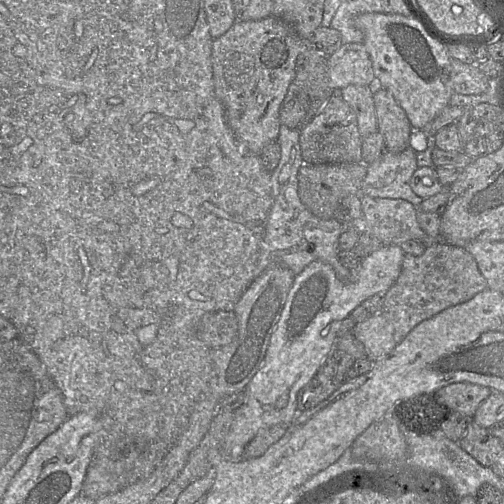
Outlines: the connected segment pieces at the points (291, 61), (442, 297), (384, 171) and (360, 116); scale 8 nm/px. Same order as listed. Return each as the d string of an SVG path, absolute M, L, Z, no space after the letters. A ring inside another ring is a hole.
M270 15L260 20L236 21L230 29L212 42L213 82L216 97L222 103L228 125L251 153L260 155L271 142L277 141L280 131L280 107L291 83L295 80L297 57L309 46L282 19Z
M434 241L427 245L420 256L404 255L398 279L384 293L381 312L392 324L394 339L398 344L420 322L448 307L470 300L487 288L487 281L474 256L465 247Z
M410 147L399 153L386 150L379 159L367 165L360 195L403 199L418 208L424 199L410 187L410 179L418 168L416 155Z
M348 85L341 89L343 100L356 114L362 139L378 131L373 92L374 87L360 85Z

